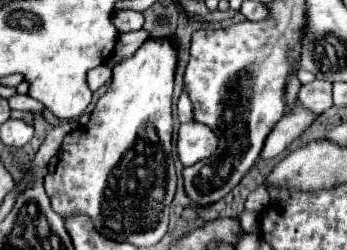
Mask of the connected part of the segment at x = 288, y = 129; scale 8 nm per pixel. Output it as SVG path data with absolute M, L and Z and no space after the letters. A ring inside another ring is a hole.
M291 73L287 79L287 87L285 87L287 111L279 119L279 123L273 127L273 131L269 133L265 147L261 151L261 161L267 161L267 159L281 155L317 119L317 115L305 111L305 107L299 105L299 101L297 101L299 87L301 87L301 83L299 83L297 75Z

